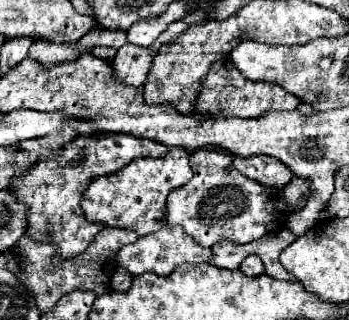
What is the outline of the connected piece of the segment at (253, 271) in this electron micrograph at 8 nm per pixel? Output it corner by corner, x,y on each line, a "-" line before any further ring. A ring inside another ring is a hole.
251,254
251,256
247,256
247,258
243,260
241,270
243,270
247,276
259,276
259,274
265,272
265,266
263,266
263,262
261,262
259,256

